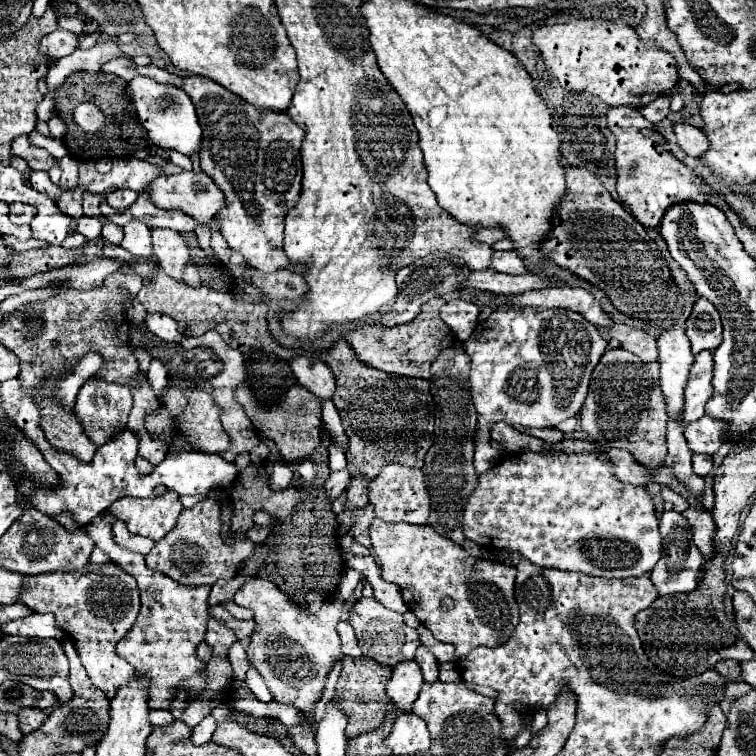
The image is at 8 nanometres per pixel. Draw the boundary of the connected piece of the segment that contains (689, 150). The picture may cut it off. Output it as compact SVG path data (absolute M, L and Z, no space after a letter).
M676 122L672 124L672 132L676 134L678 146L688 154L688 156L702 156L708 150L708 138L704 136L704 132L696 126L690 126L686 122Z

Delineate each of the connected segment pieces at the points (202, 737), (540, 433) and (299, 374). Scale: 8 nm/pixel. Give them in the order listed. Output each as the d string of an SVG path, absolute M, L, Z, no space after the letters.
M206 716L200 724L196 724L196 726L192 728L192 744L194 744L194 746L202 746L202 744L210 742L214 730L216 730L214 718L212 718L212 716Z
M544 428L544 430L528 430L528 432L530 432L530 434L534 434L534 436L538 436L538 438L548 440L548 442L558 442L558 440L562 440L562 432L554 430L554 428Z
M298 356L292 360L292 372L294 372L296 380L306 390L310 390L314 396L318 396L320 400L332 398L332 394L336 390L336 380L334 380L330 366L326 366L326 362L318 360L318 358Z

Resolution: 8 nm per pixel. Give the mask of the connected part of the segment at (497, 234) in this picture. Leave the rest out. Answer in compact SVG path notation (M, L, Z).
M482 228L474 235L476 240L488 245L493 245L505 237L506 233L502 228Z

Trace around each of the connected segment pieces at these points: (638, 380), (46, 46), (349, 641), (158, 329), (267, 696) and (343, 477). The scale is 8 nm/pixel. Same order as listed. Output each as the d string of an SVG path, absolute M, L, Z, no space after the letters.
M624 348L606 350L592 372L588 396L580 410L580 426L594 442L628 450L634 460L650 472L664 464L666 456L666 406L658 382L658 364L646 364Z
M54 30L50 34L46 34L40 42L40 52L46 54L48 58L64 58L68 54L72 54L76 50L78 44L78 36L74 32L68 30Z
M342 620L340 624L338 624L338 634L340 634L340 638L342 638L342 652L346 654L346 656L360 656L360 648L358 648L358 640L356 640L356 636L354 636L354 630L352 630L352 626L346 622L346 620Z
M148 314L146 316L146 328L166 342L180 342L182 340L182 334L178 332L178 324L170 316Z
M248 664L246 686L252 690L252 694L254 694L254 696L258 696L258 700L262 700L262 702L270 702L270 700L272 700L272 694L270 694L270 692L268 692L268 688L264 686L264 678L260 678L258 670L256 670L252 664Z
M346 468L340 472L332 472L324 484L324 488L328 490L328 498L334 500L338 494L342 494L348 488L348 484L350 484L350 474Z

